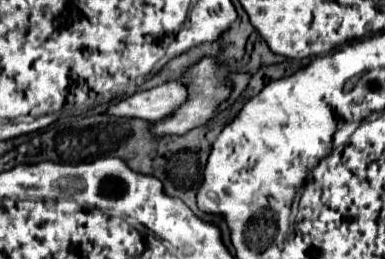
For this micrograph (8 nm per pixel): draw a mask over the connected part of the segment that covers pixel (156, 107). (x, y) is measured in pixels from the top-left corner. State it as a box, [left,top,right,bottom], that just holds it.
[107,80,187,122]

